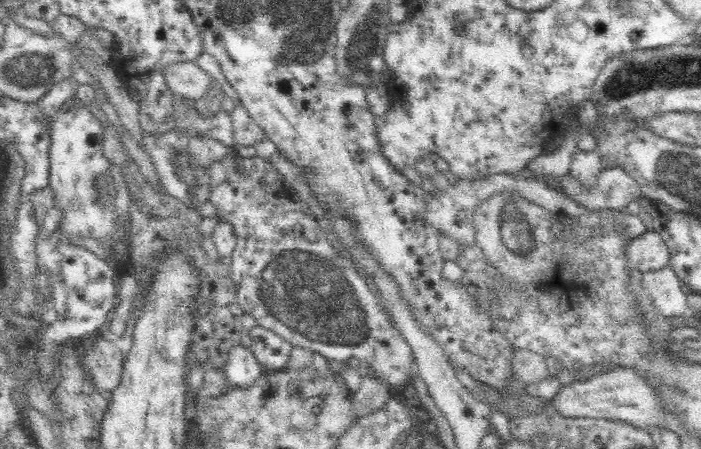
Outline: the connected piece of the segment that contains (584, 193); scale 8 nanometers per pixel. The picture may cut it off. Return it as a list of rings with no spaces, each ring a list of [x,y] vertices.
[[[604,167],[600,171],[597,181],[592,187],[584,186],[584,183],[574,177],[571,172],[568,172],[561,177],[550,175],[543,179],[543,181],[555,192],[558,192],[566,198],[572,199],[574,202],[578,203],[578,206],[590,211],[608,207],[618,214],[628,214],[632,208],[641,204],[644,199],[641,192],[638,190],[636,183],[624,170],[618,167]]]

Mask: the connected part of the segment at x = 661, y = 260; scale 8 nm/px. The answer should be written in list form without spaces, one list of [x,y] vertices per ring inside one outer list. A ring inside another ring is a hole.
[[[647,230],[645,234],[632,238],[629,262],[633,269],[644,274],[666,266],[669,263],[669,251],[659,232]]]

